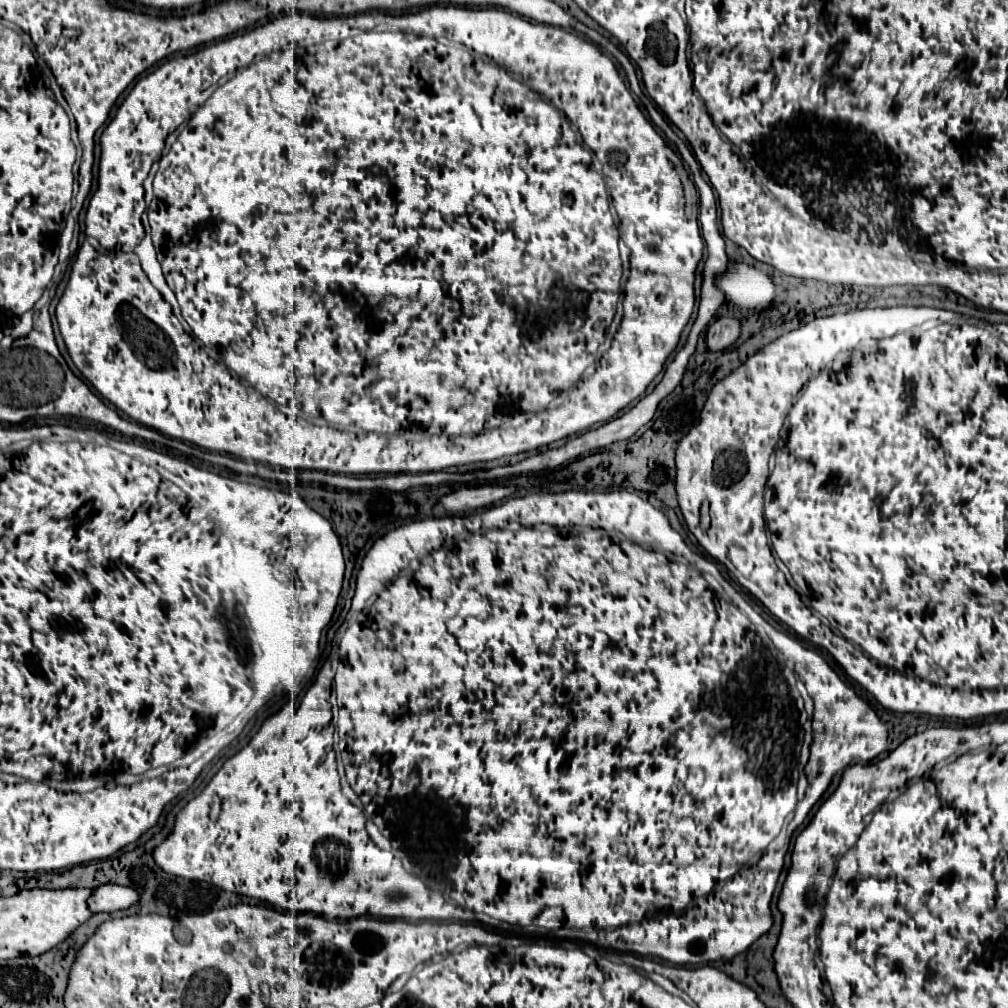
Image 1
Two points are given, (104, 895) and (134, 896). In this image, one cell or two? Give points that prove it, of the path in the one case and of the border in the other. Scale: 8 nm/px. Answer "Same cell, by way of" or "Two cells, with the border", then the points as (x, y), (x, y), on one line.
Same cell, by way of (119, 896)

